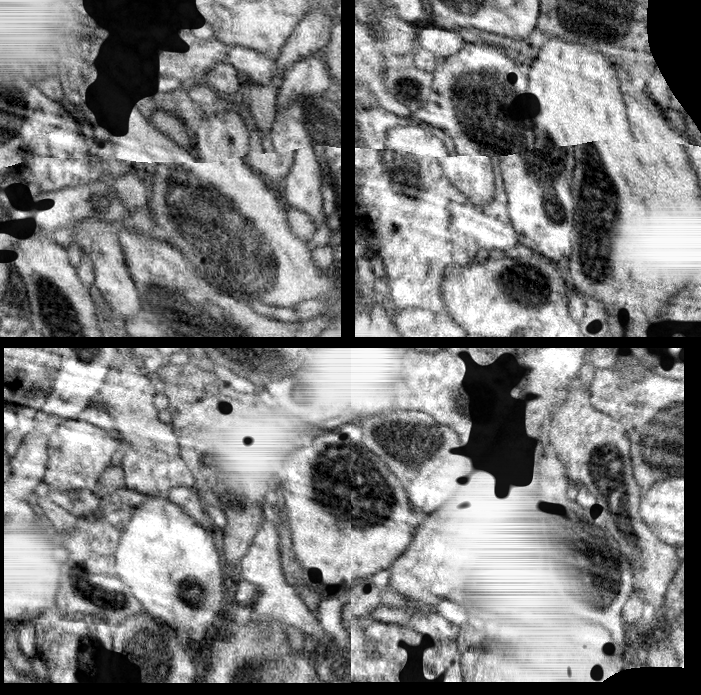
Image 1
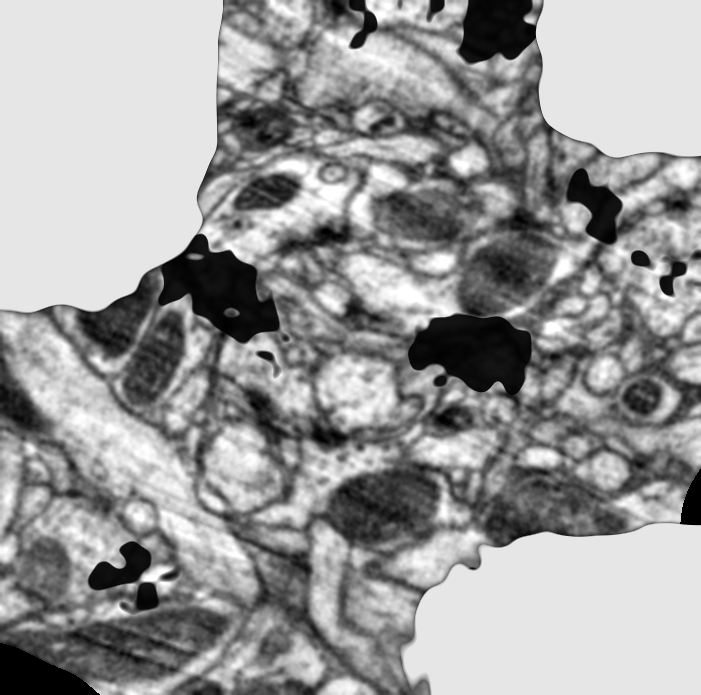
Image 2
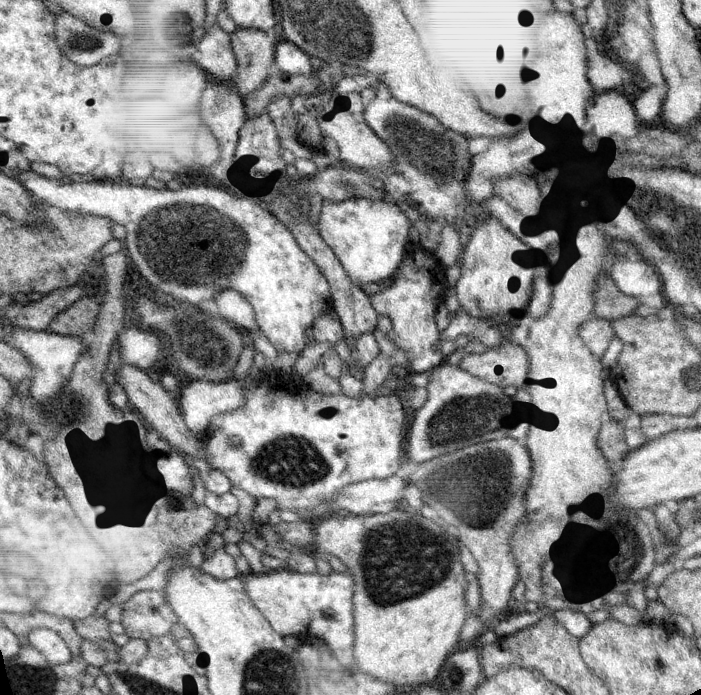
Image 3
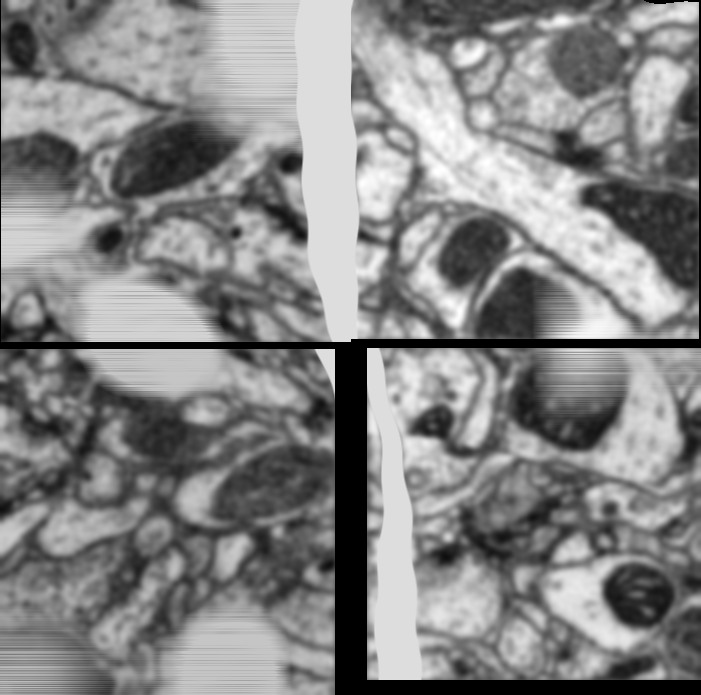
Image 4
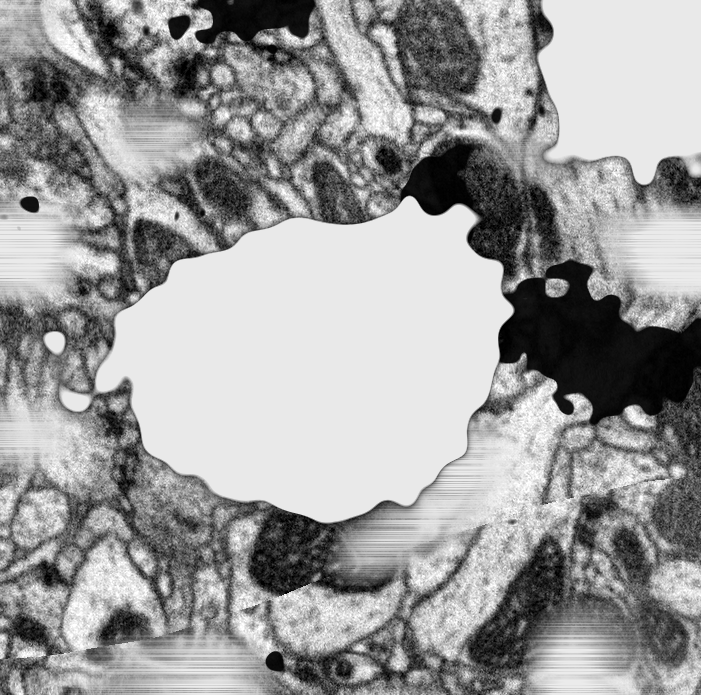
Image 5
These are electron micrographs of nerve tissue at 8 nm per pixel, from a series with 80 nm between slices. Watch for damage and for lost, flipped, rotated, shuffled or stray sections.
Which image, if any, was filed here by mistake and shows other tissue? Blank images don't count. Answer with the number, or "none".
none

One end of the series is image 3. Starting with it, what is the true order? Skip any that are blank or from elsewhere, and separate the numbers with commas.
3, 2, 4, 5, 1

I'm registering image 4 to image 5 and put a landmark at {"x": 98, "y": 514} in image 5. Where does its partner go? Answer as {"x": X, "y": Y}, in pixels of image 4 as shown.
{"x": 527, "y": 590}

